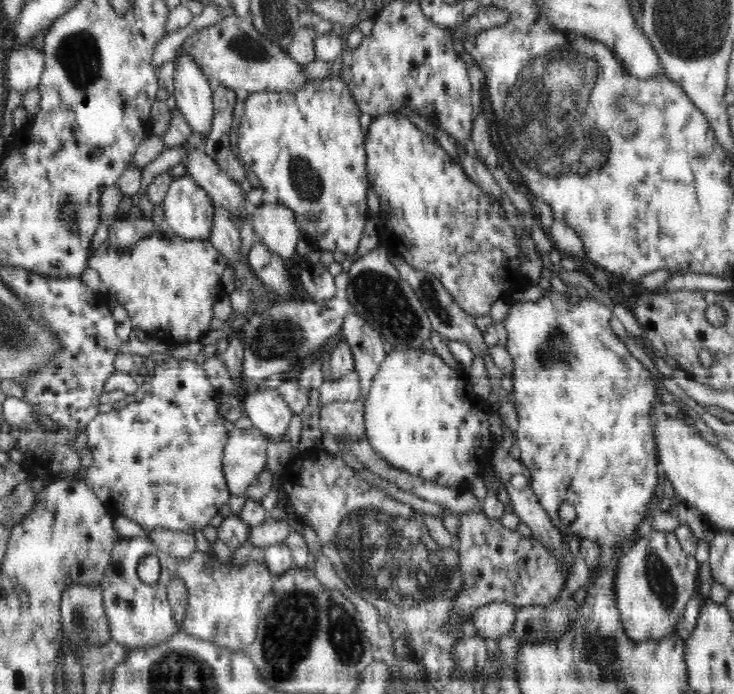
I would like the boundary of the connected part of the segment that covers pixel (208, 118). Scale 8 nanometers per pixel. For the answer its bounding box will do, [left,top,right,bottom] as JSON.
[173,53,215,139]

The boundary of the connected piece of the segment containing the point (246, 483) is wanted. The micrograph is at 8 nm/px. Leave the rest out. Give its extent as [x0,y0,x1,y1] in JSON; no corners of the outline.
[222,428,267,496]

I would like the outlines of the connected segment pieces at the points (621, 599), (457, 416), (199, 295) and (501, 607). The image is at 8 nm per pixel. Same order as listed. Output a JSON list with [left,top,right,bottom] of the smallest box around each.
[[613,529,698,644],[364,348,496,490],[88,236,227,345],[469,602,517,640]]

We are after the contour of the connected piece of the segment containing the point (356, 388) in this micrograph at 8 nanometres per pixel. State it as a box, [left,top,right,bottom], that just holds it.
[316,371,360,406]

